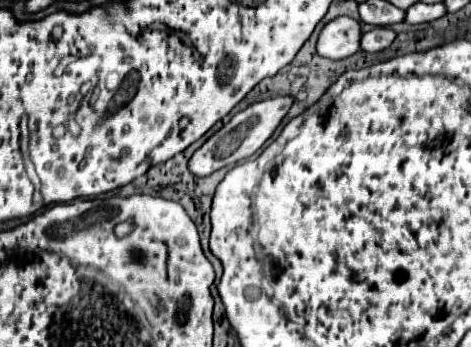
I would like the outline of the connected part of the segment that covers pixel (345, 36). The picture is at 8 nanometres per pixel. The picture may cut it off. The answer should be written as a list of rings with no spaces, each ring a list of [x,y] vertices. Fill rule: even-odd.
[[[339,16],[327,22],[317,40],[317,54],[329,60],[341,60],[359,50],[361,28],[349,16]]]

